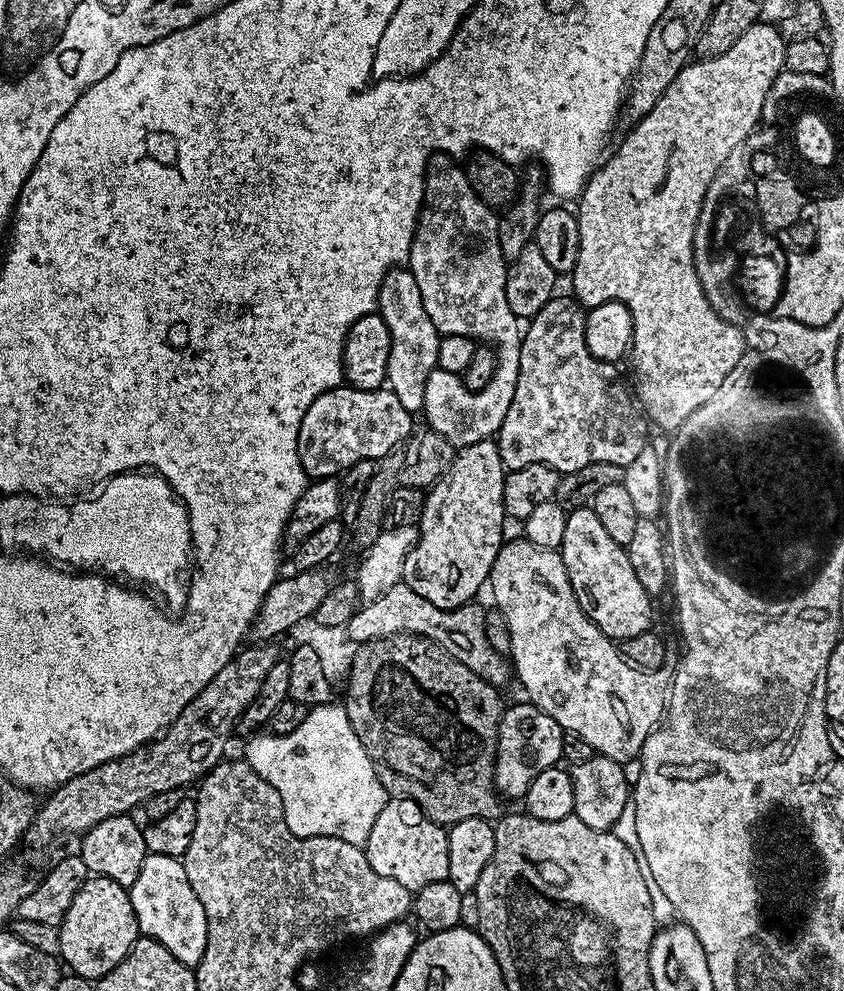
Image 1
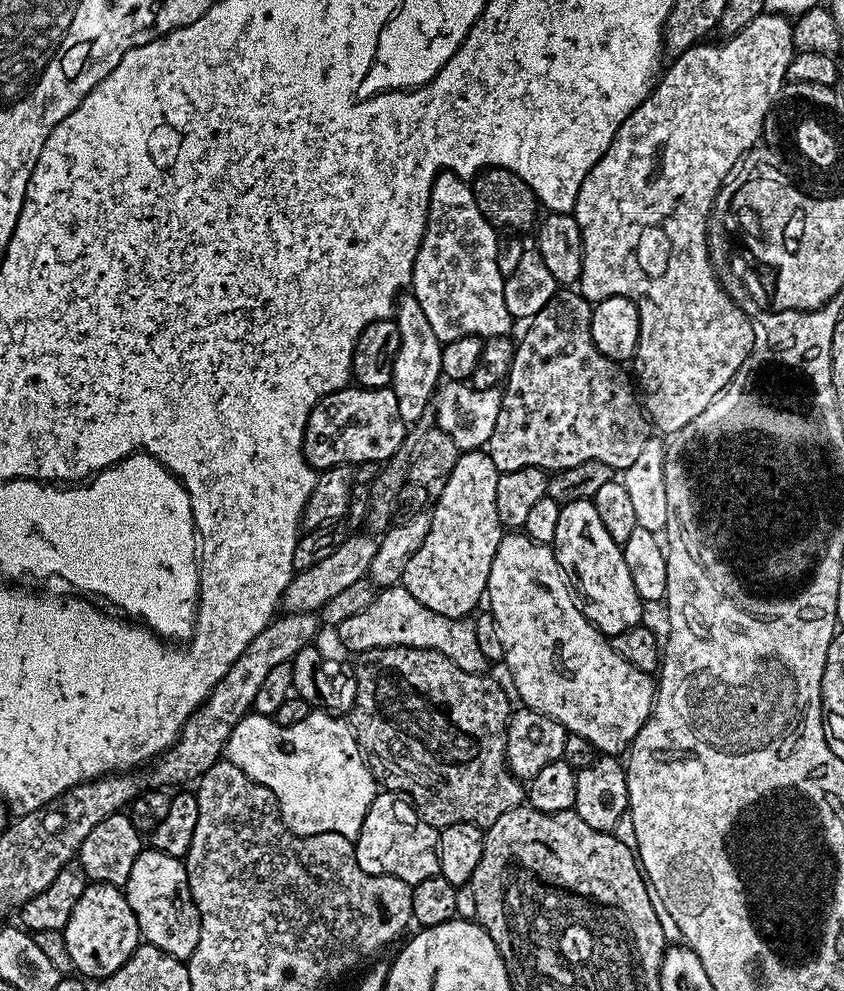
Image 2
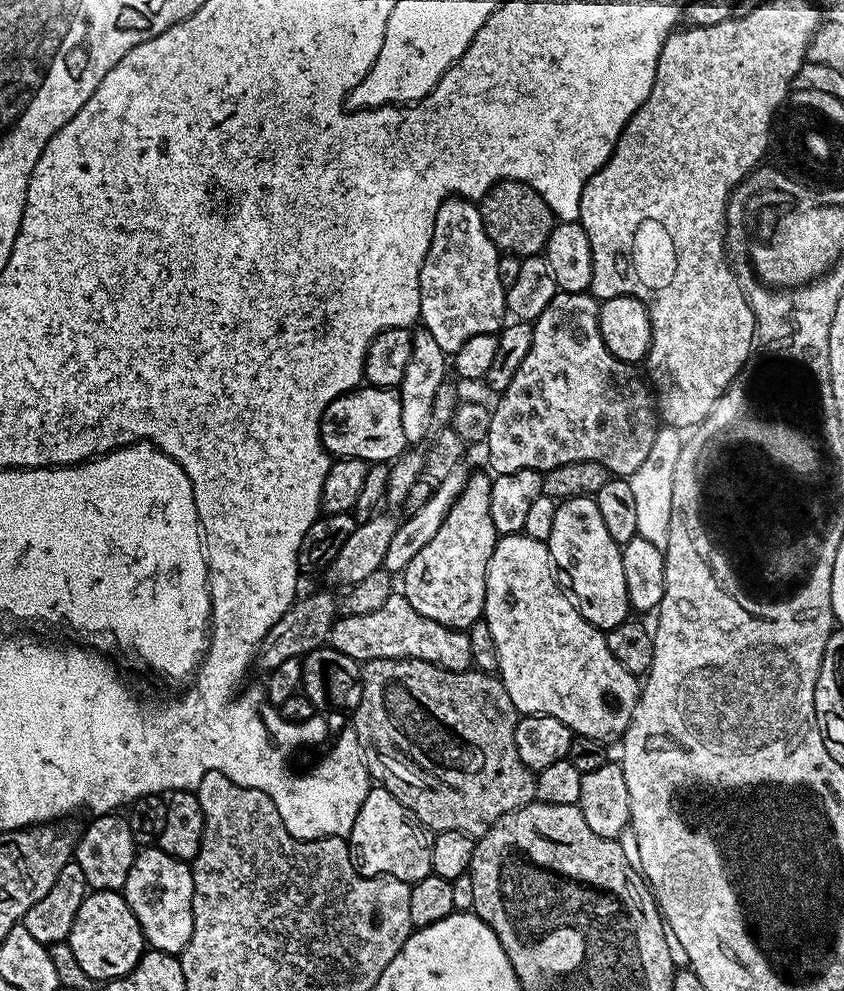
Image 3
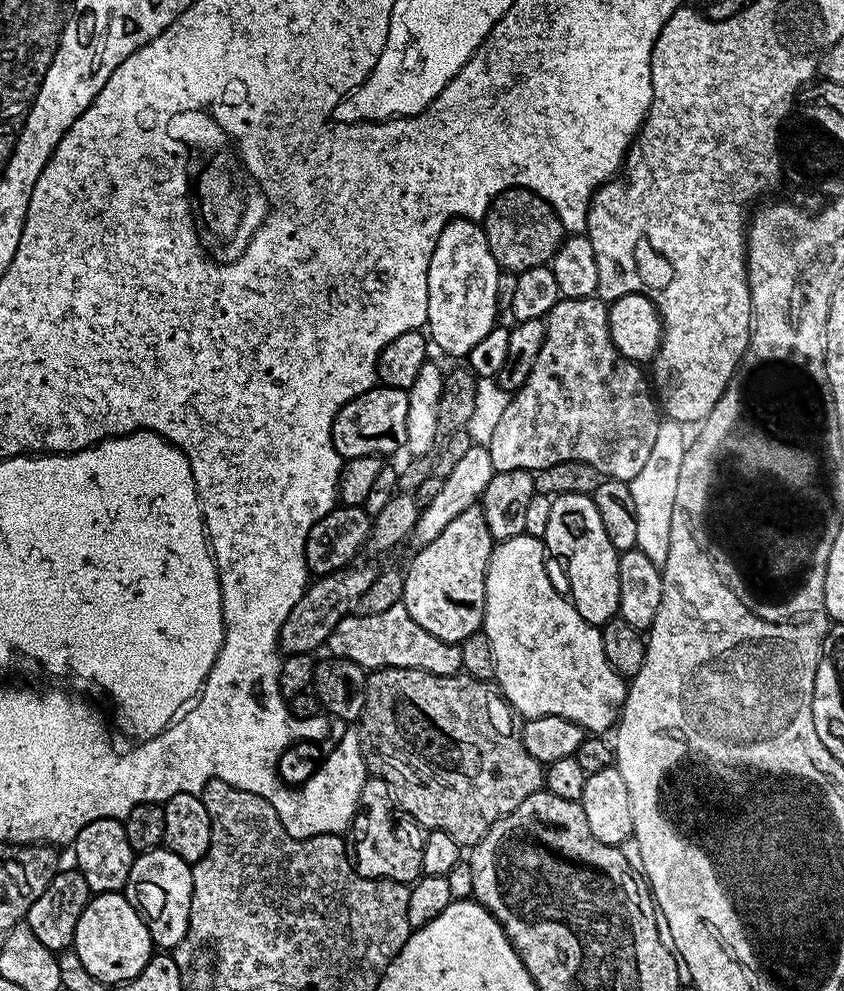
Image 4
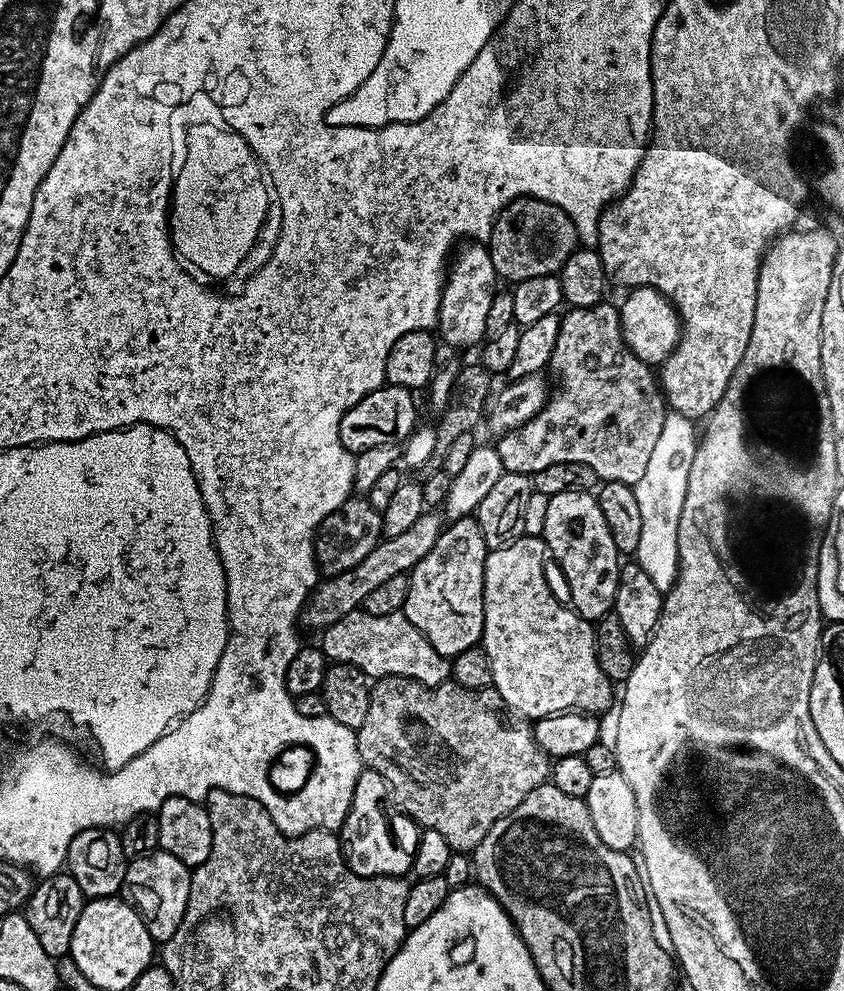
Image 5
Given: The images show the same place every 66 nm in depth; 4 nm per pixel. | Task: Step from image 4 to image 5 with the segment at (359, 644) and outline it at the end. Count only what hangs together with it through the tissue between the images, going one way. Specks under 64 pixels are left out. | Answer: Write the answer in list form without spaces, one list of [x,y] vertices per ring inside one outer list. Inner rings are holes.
[[[357,610],[346,614],[346,618],[338,618],[338,622],[323,629],[321,636],[324,637],[318,640],[319,647],[331,663],[353,664],[369,678],[405,676],[433,688],[449,683],[452,675],[451,659],[438,654],[438,650],[434,650],[426,637],[404,617],[403,611],[379,617]]]

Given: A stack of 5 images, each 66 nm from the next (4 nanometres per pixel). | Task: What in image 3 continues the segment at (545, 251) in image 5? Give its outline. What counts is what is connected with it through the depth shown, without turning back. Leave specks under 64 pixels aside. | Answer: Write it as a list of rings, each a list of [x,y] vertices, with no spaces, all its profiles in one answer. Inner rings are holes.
[[[499,180],[478,202],[490,242],[509,256],[539,256],[554,230],[557,218],[531,186],[520,180]]]

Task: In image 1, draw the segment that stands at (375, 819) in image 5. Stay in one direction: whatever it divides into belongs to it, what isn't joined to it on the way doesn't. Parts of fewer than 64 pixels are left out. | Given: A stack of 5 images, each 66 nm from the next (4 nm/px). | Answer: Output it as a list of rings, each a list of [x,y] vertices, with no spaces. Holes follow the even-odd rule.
[[[403,798],[385,799],[382,814],[370,830],[370,838],[362,845],[370,866],[385,878],[394,878],[406,890],[413,894],[430,882],[448,879],[450,870],[450,842],[448,828],[435,824],[413,800]]]

